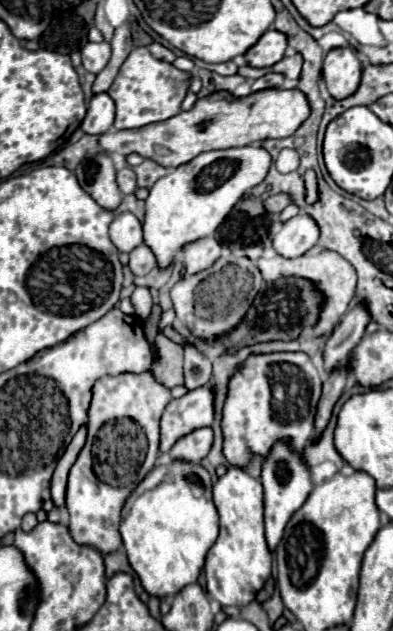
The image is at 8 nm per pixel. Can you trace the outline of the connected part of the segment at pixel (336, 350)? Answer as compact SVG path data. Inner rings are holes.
M358 302L354 304L342 318L340 326L334 330L334 334L326 340L324 346L324 366L326 370L332 370L332 366L338 366L352 354L352 350L362 340L366 326L372 322L370 310L366 304Z

